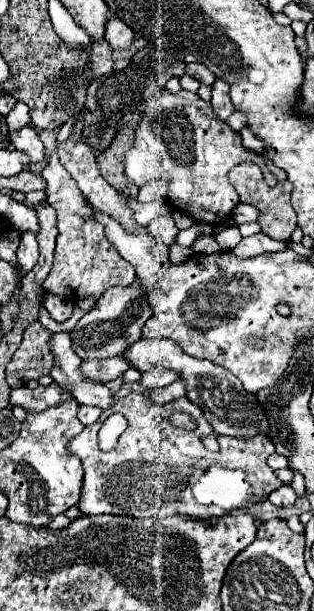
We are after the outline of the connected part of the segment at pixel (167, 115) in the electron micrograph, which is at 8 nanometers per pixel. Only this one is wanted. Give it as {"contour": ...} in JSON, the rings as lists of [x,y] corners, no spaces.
{"contour":[[[162,89],[144,101],[132,147],[124,155],[124,173],[136,187],[144,187],[150,181],[164,181],[174,209],[190,215],[198,223],[220,225],[232,217],[238,205],[238,193],[230,185],[226,173],[242,161],[258,163],[270,187],[278,183],[268,171],[264,155],[244,149],[240,135],[216,117],[208,101],[184,89],[178,93]]]}

